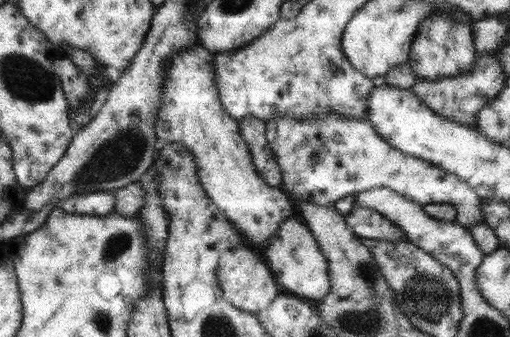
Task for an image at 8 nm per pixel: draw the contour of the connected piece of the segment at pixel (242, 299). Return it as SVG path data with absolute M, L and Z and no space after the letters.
M245 246L227 249L226 251L221 251L221 253L222 256L219 258L216 277L223 299L229 305L251 314L256 314L268 308L273 299L279 295L278 284L269 267Z

